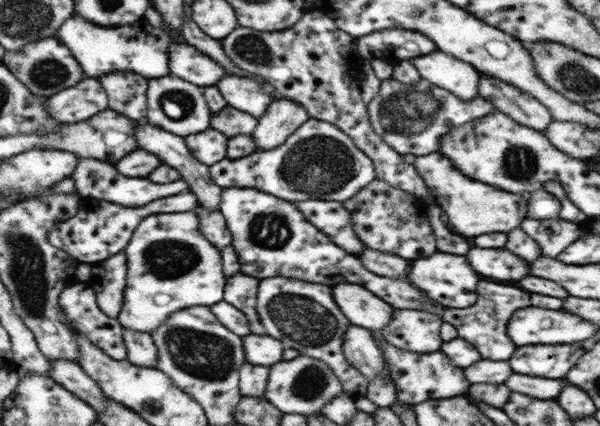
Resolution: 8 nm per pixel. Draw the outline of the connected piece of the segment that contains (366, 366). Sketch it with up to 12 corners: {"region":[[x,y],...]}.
{"region":[[349,323],[341,350],[370,382],[386,357],[369,329]]}

